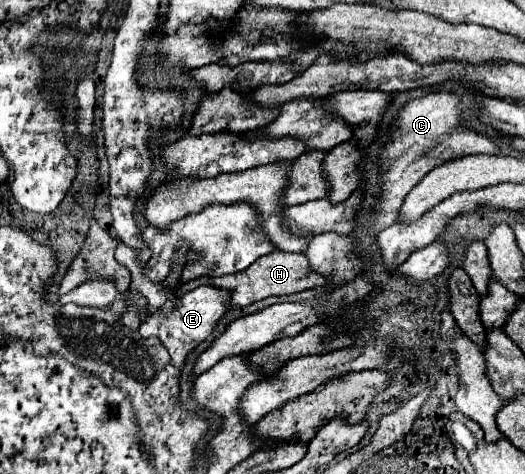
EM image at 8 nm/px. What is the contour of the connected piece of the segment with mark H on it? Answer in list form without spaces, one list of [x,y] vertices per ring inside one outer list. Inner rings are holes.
[[[273,251],[269,255],[263,255],[253,265],[249,265],[245,271],[223,275],[223,277],[209,277],[205,283],[221,287],[231,291],[231,301],[235,307],[247,307],[259,299],[265,299],[269,295],[291,295],[305,289],[315,289],[325,285],[325,277],[317,275],[315,271],[309,271],[309,261],[303,253],[285,253],[285,251]]]

